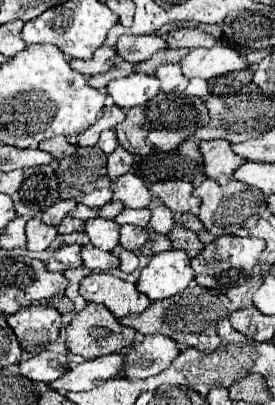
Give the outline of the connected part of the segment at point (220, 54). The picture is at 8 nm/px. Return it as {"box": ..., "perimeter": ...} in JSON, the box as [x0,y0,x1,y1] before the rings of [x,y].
{"box":[181,43,247,79],"perimeter":[[[217,43],[211,49],[199,47],[199,49],[189,51],[189,55],[181,61],[181,65],[183,65],[183,73],[189,79],[193,79],[193,77],[211,79],[211,77],[225,75],[229,71],[247,69],[245,57],[239,51],[235,51],[233,47],[227,47],[221,43]]]}

